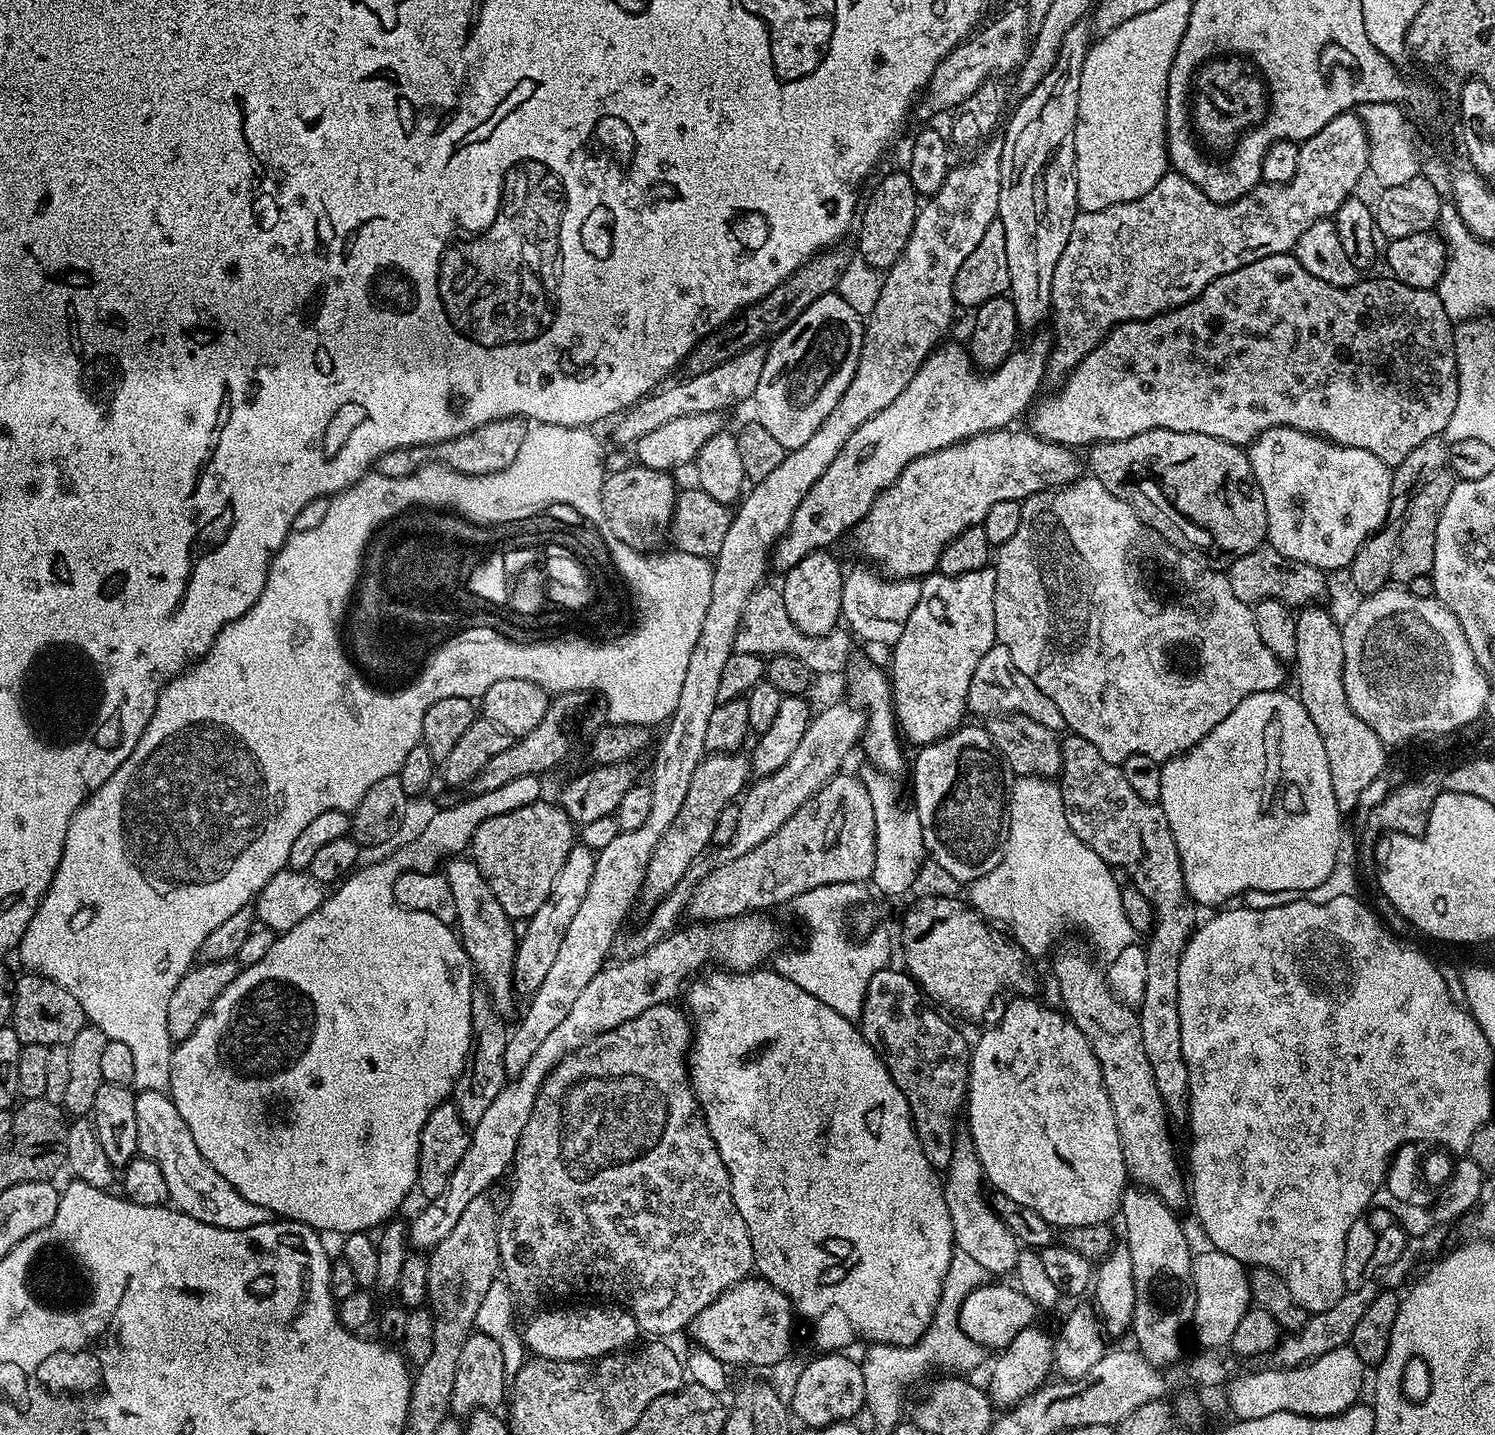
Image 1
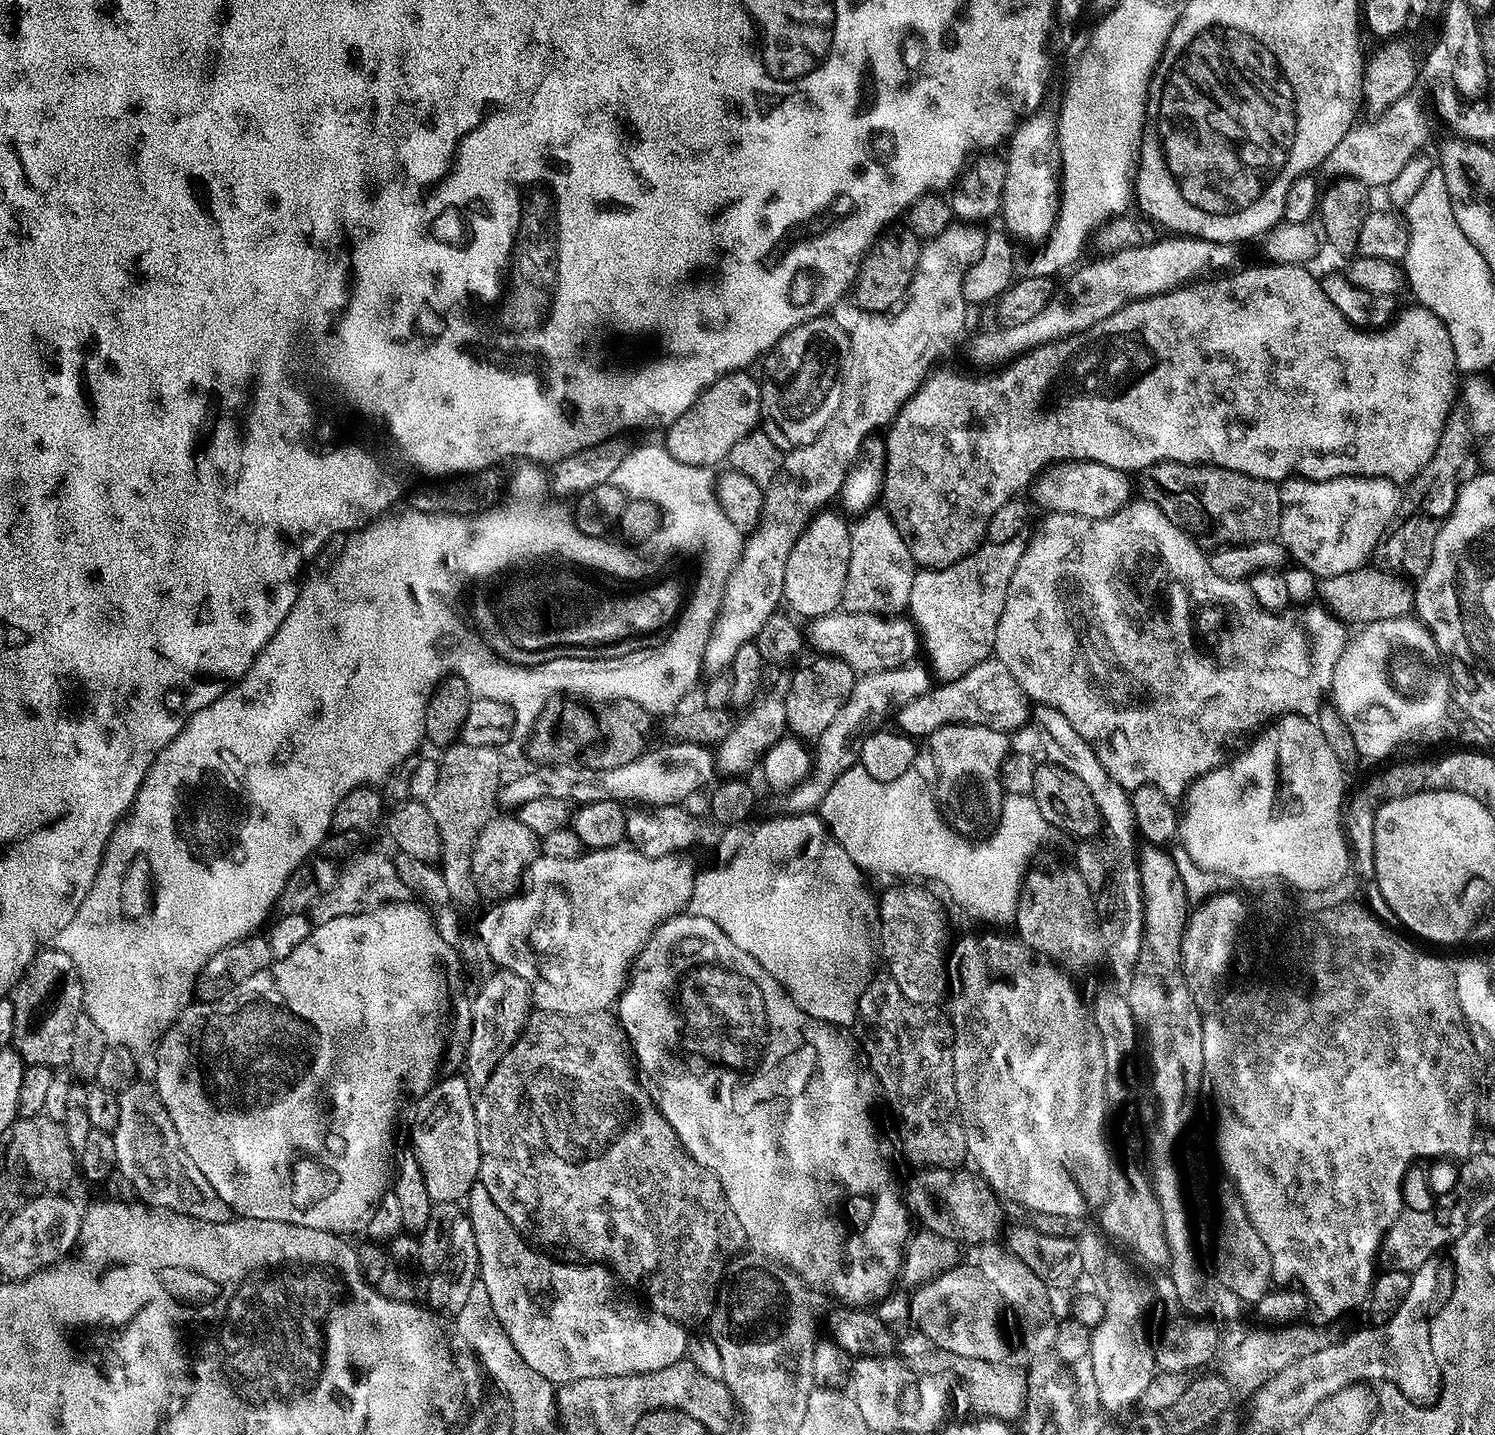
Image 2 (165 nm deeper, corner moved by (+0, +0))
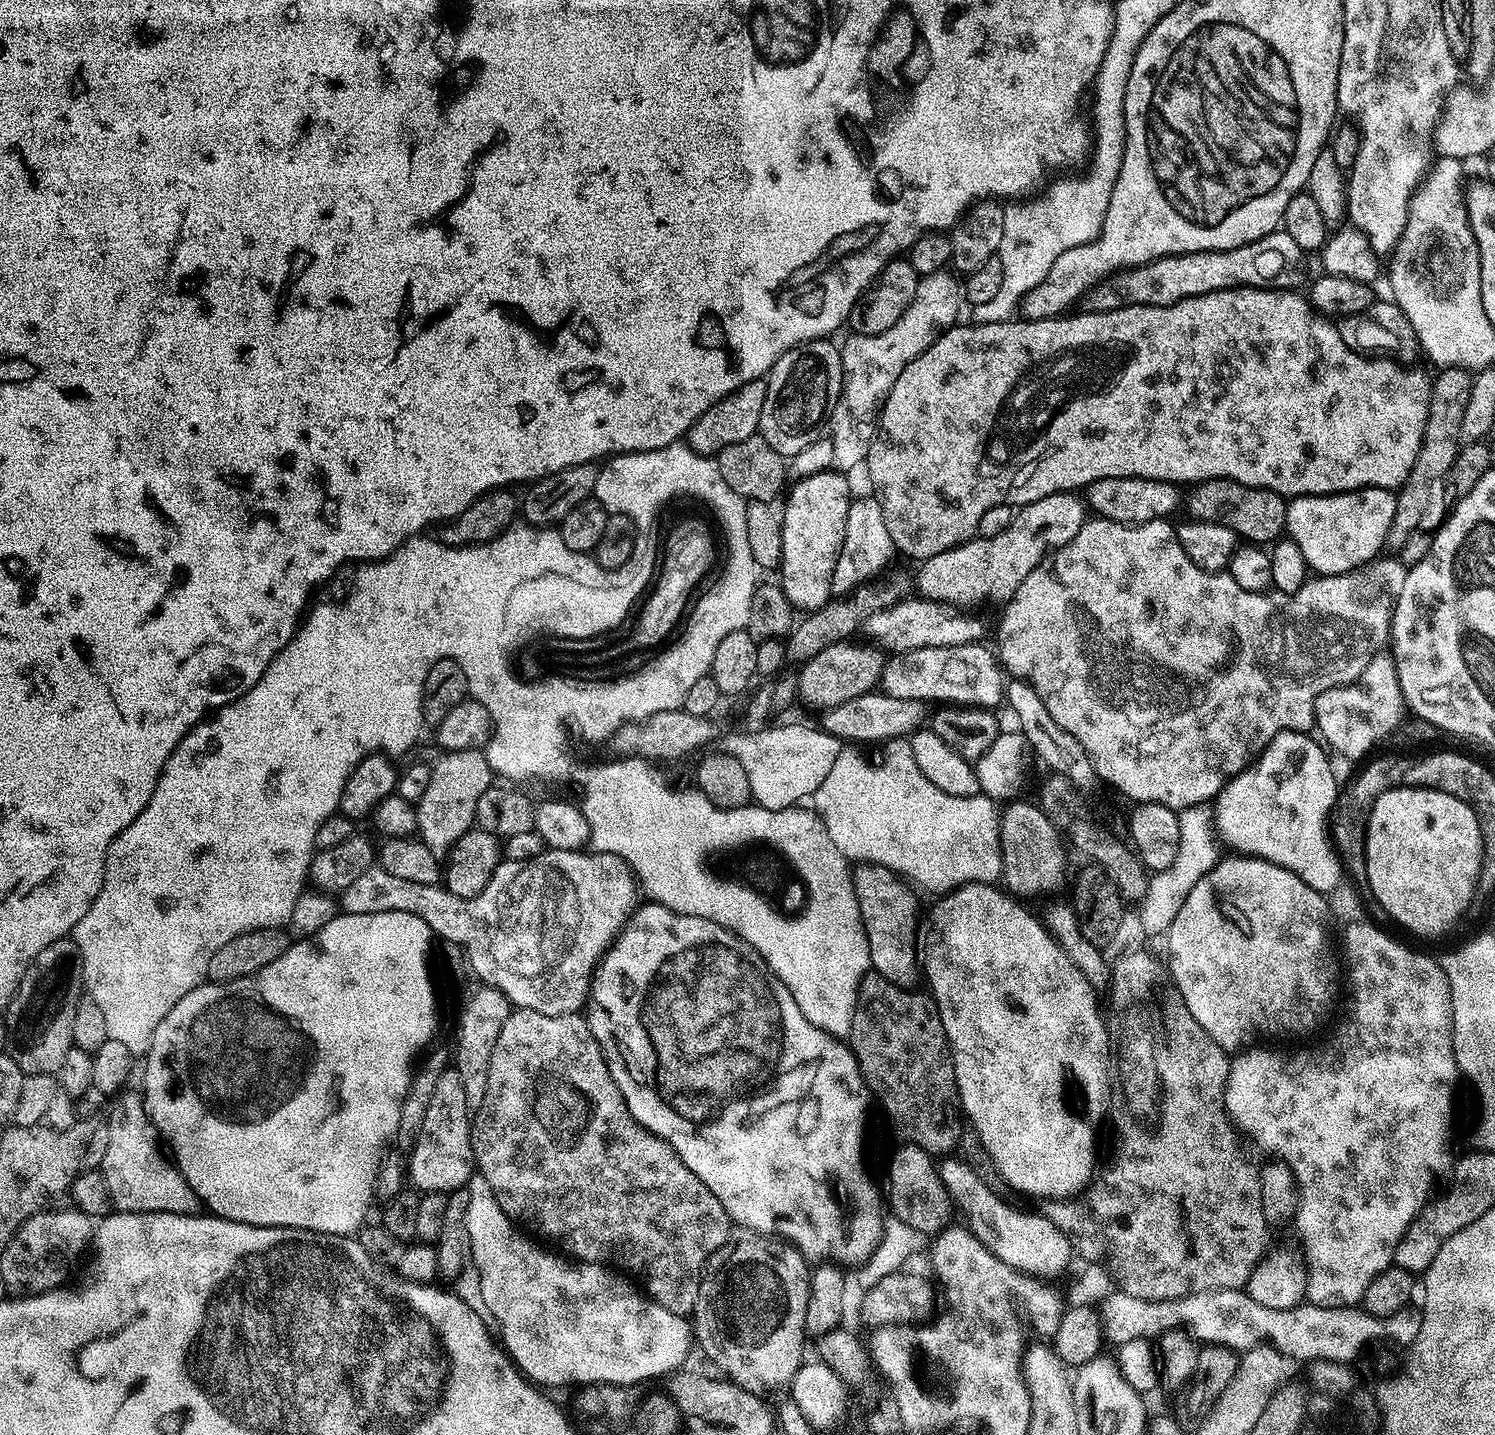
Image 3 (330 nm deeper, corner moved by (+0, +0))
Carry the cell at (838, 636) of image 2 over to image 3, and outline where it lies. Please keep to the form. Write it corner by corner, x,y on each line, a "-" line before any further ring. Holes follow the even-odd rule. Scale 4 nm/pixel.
910,596
900,600
891,608
878,611
867,620
864,630
875,643
890,652
909,652
912,649
934,646
956,646
973,644
984,637
983,622
965,613
966,610
942,600
929,600

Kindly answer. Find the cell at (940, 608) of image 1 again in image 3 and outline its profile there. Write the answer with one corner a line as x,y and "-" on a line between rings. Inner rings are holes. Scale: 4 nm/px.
1055,492
1038,502
1023,505
1002,534
973,538
942,554
934,554
934,558
919,565
920,573
914,576
915,587
916,584
920,587
919,595
929,600
957,602
962,606
990,594
1011,598
1026,574
1030,574
1047,553
1066,546
1066,542
1082,530
1086,504
1078,497
1076,492

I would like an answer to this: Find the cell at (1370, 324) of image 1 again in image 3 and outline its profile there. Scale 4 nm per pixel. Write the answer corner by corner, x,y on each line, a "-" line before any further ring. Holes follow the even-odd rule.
1227,288
1210,294
1202,294
1194,298
1180,300
1170,306
1150,306
1149,304
1125,304
1118,308
1107,310
1095,310
1096,312
1080,312
1075,314
1061,314
1052,320
1025,320
1023,318
1009,318
999,320
993,324
978,324
975,322
957,323
947,328
918,358
914,358
898,374
890,394
884,400
884,406
878,417
876,434
872,438
872,445
868,451
866,469
872,479
876,501
882,506
882,518
886,518
886,530
890,530
892,547
897,553
909,556
915,562
923,562
934,558
934,554
942,554
959,544
965,544
973,539
978,530
978,522
982,514
990,510
990,506
1010,504
1023,506
1030,502
1038,502
1055,492
1076,492
1080,488
1087,489
1094,482
1102,478
1142,478
1143,480
1161,480
1177,486
1195,486
1204,483
1205,480
1233,480
1239,484
1245,484
1251,488
1265,488
1285,498
1297,496
1333,496
1336,492
1353,492
1359,488
1387,488
1399,489
1406,482
1410,470
1414,466
1414,458
1418,458
1418,450
1422,446
1422,434
1426,430
1426,414
1430,408
1430,394
1432,385
1429,377
1424,377
1420,372
1407,372
1407,367
1392,358
1369,358
1367,355
1350,350
1346,342
1342,342
1342,334
1339,327
1331,319
1317,314
1311,303
1299,291
1275,290
1269,288

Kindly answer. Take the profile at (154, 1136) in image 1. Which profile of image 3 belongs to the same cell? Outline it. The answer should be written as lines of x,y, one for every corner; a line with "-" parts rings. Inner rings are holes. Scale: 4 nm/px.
139,1091
127,1092
115,1097
116,1105
106,1118
110,1142
107,1143
106,1156
99,1166
99,1171
106,1178
106,1190
112,1199
113,1209
117,1212
197,1215
202,1208
198,1194
194,1194
180,1169
166,1155
152,1119
144,1108
143,1095

